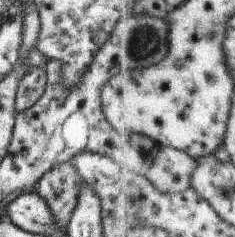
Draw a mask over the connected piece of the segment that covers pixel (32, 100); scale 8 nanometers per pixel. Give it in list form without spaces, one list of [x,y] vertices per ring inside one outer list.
[[[32,67],[29,73],[24,75],[16,93],[16,115],[25,112],[43,97],[47,82],[48,76],[44,68]]]

